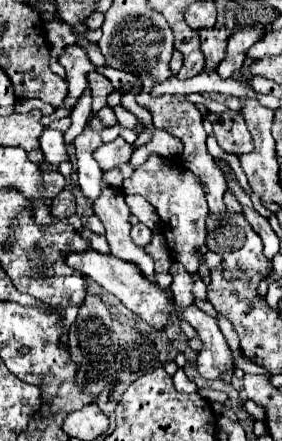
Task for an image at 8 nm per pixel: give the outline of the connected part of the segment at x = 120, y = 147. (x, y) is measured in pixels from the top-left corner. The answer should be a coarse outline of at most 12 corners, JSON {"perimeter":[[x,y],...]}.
{"perimeter":[[123,138],[99,146],[93,158],[101,170],[127,164],[133,154]]}

